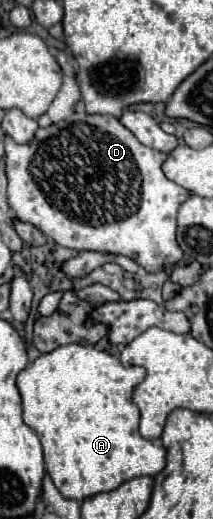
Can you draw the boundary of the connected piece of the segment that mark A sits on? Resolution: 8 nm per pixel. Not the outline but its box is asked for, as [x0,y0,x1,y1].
[18,345,166,501]

